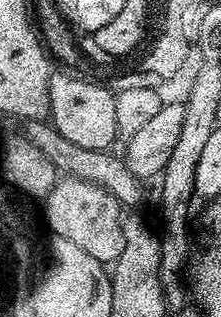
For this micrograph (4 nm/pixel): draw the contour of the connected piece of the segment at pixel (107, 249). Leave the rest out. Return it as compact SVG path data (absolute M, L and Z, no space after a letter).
M62 178L57 189L44 200L43 219L49 222L50 229L54 231L52 234L56 238L75 241L75 245L79 245L79 249L85 250L86 253L91 253L95 261L112 265L117 262L119 253L123 253L125 224L121 202L111 193L107 193L107 189L91 181Z

